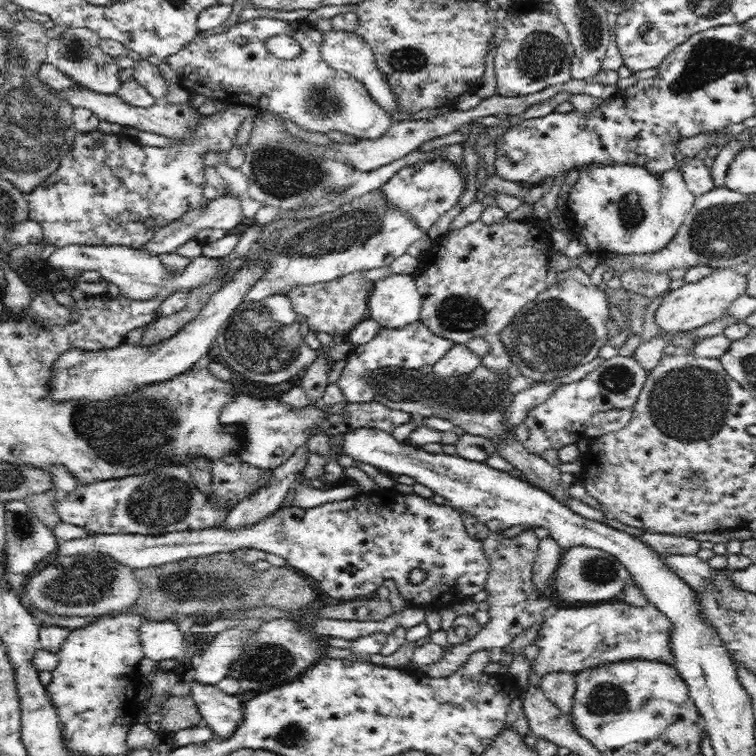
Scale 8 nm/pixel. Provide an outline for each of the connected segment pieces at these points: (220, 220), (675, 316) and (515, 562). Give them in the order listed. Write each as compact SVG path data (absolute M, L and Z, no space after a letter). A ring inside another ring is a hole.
M224 194L214 200L209 200L207 205L195 208L188 211L184 216L179 219L173 220L170 224L162 228L155 228L153 237L142 247L148 254L170 254L176 251L179 246L182 246L194 236L204 230L204 228L223 228L225 231L232 230L237 224L242 222L240 219L243 216L242 209L240 208L241 198Z
M730 267L715 269L706 278L686 283L678 289L672 289L664 296L664 300L656 310L656 325L666 332L692 331L725 316L733 302L746 292L747 280L744 275Z
M532 529L524 531L520 535L508 538L501 532L491 532L483 540L484 554L490 559L490 570L485 582L485 591L488 598L485 602L488 605L490 615L488 624L485 624L468 642L459 645L449 646L442 650L442 657L438 664L429 664L420 672L429 677L450 676L458 664L466 662L469 656L480 650L501 650L511 640L514 640L520 632L532 628L534 624L543 622L550 609L550 598L543 597L532 583L532 568L535 563L539 538Z

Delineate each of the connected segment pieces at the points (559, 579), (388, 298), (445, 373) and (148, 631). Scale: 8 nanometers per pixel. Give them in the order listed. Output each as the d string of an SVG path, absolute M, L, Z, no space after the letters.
M573 546L563 551L551 594L566 602L597 604L619 600L630 577L630 571L613 554L597 548Z
M392 273L373 282L368 316L382 328L402 328L420 320L422 300L413 274Z
M466 344L456 345L439 362L433 365L434 375L442 379L453 377L468 377L478 366L482 365L482 358L466 349Z
M144 618L139 628L139 639L146 657L157 659L175 659L188 662L187 659L196 659L198 655L196 642L184 640L184 633L173 620L154 621Z

